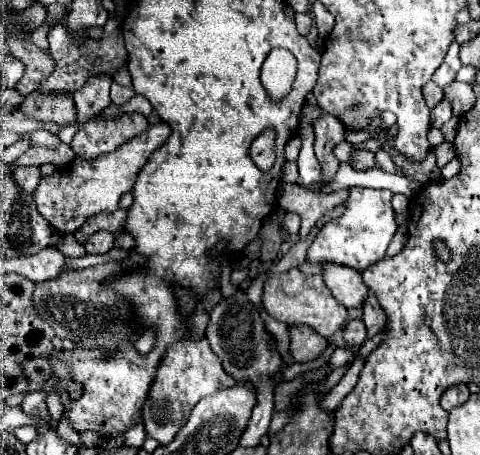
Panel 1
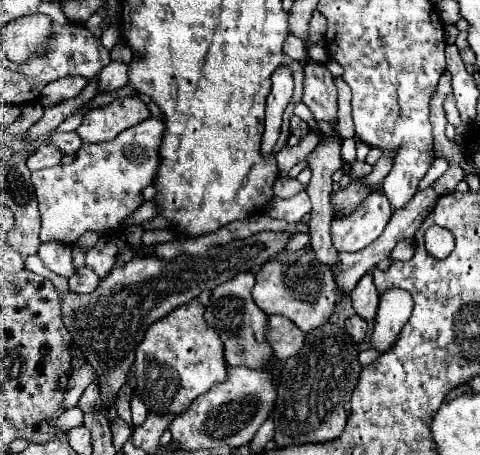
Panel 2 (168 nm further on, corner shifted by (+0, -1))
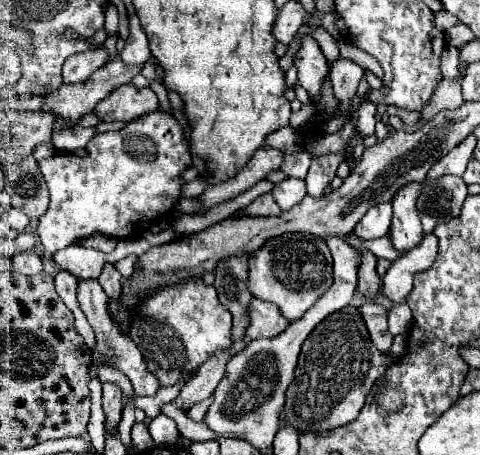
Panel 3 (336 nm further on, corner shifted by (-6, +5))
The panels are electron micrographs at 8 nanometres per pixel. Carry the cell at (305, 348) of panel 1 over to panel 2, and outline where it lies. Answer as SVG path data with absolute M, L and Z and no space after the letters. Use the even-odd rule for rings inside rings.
M274 314L268 316L266 342L278 360L288 360L300 350L300 344L304 344L304 332L298 326L292 326L288 318Z

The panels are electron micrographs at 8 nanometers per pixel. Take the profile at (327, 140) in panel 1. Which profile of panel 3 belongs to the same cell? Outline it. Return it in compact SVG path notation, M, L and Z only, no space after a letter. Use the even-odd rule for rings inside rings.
M306 36L302 40L302 48L296 54L296 66L298 66L298 82L302 88L306 88L306 92L312 98L318 98L322 92L322 86L330 74L330 64L324 58L320 46L316 44L314 38Z

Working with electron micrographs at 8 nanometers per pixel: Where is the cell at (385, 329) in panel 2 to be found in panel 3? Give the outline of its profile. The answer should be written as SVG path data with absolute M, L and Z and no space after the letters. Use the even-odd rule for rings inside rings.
M426 234L418 248L412 248L402 258L394 260L382 278L382 294L392 300L392 304L402 304L412 292L412 276L420 270L428 270L434 264L438 250L438 240L434 234Z

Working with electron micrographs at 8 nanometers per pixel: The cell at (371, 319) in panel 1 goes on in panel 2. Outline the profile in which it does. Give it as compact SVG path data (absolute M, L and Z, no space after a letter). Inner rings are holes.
M366 272L360 282L356 284L356 288L350 292L352 298L352 306L356 310L358 316L362 316L364 320L372 322L376 316L376 308L378 308L378 290L372 282L372 272Z

